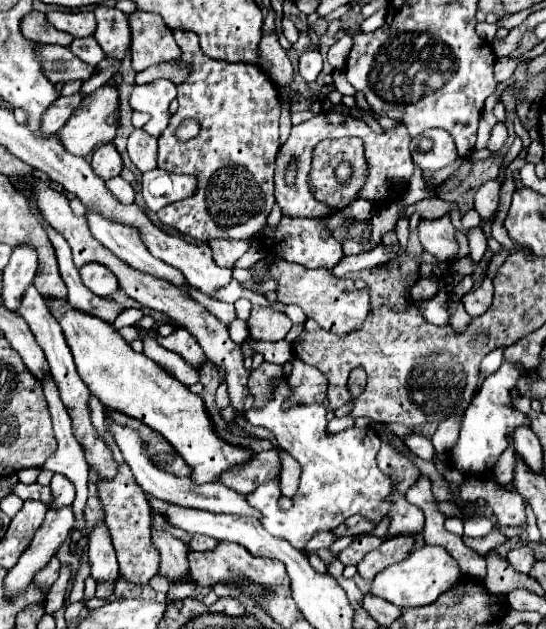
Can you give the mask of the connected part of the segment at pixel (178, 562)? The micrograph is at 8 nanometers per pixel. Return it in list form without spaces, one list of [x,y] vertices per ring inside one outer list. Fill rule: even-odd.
[[[152,512],[152,544],[160,554],[158,570],[168,582],[178,582],[190,574],[188,544],[166,532],[166,526],[170,526],[170,522],[162,514]]]

